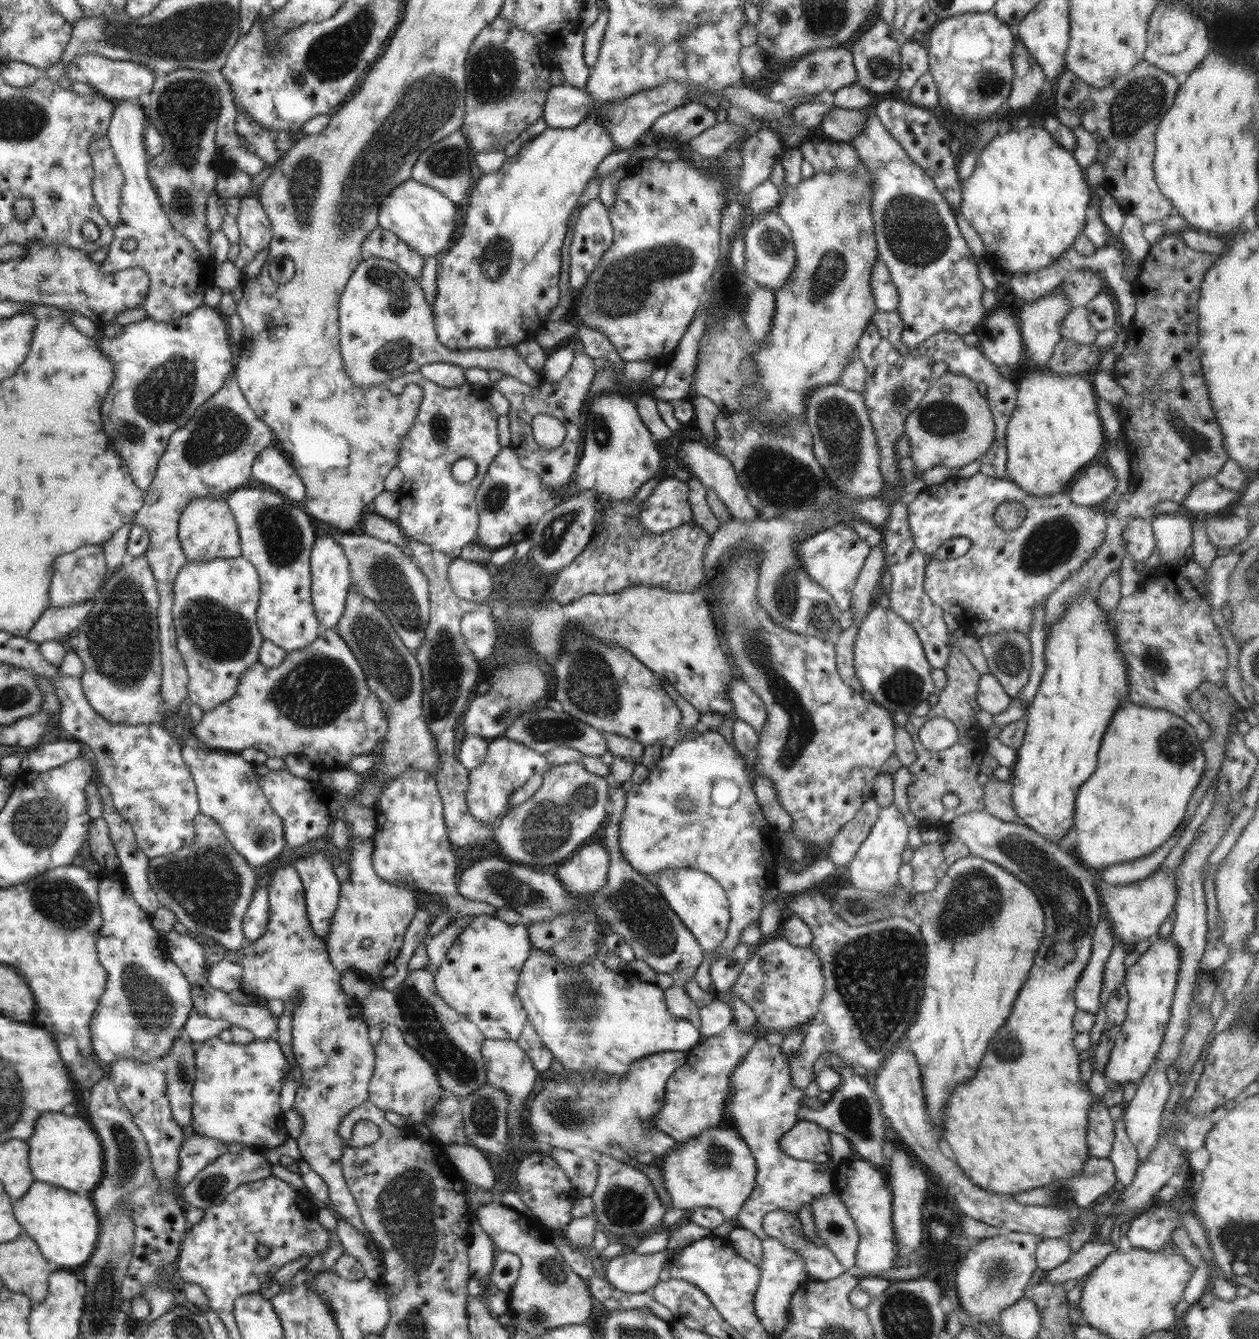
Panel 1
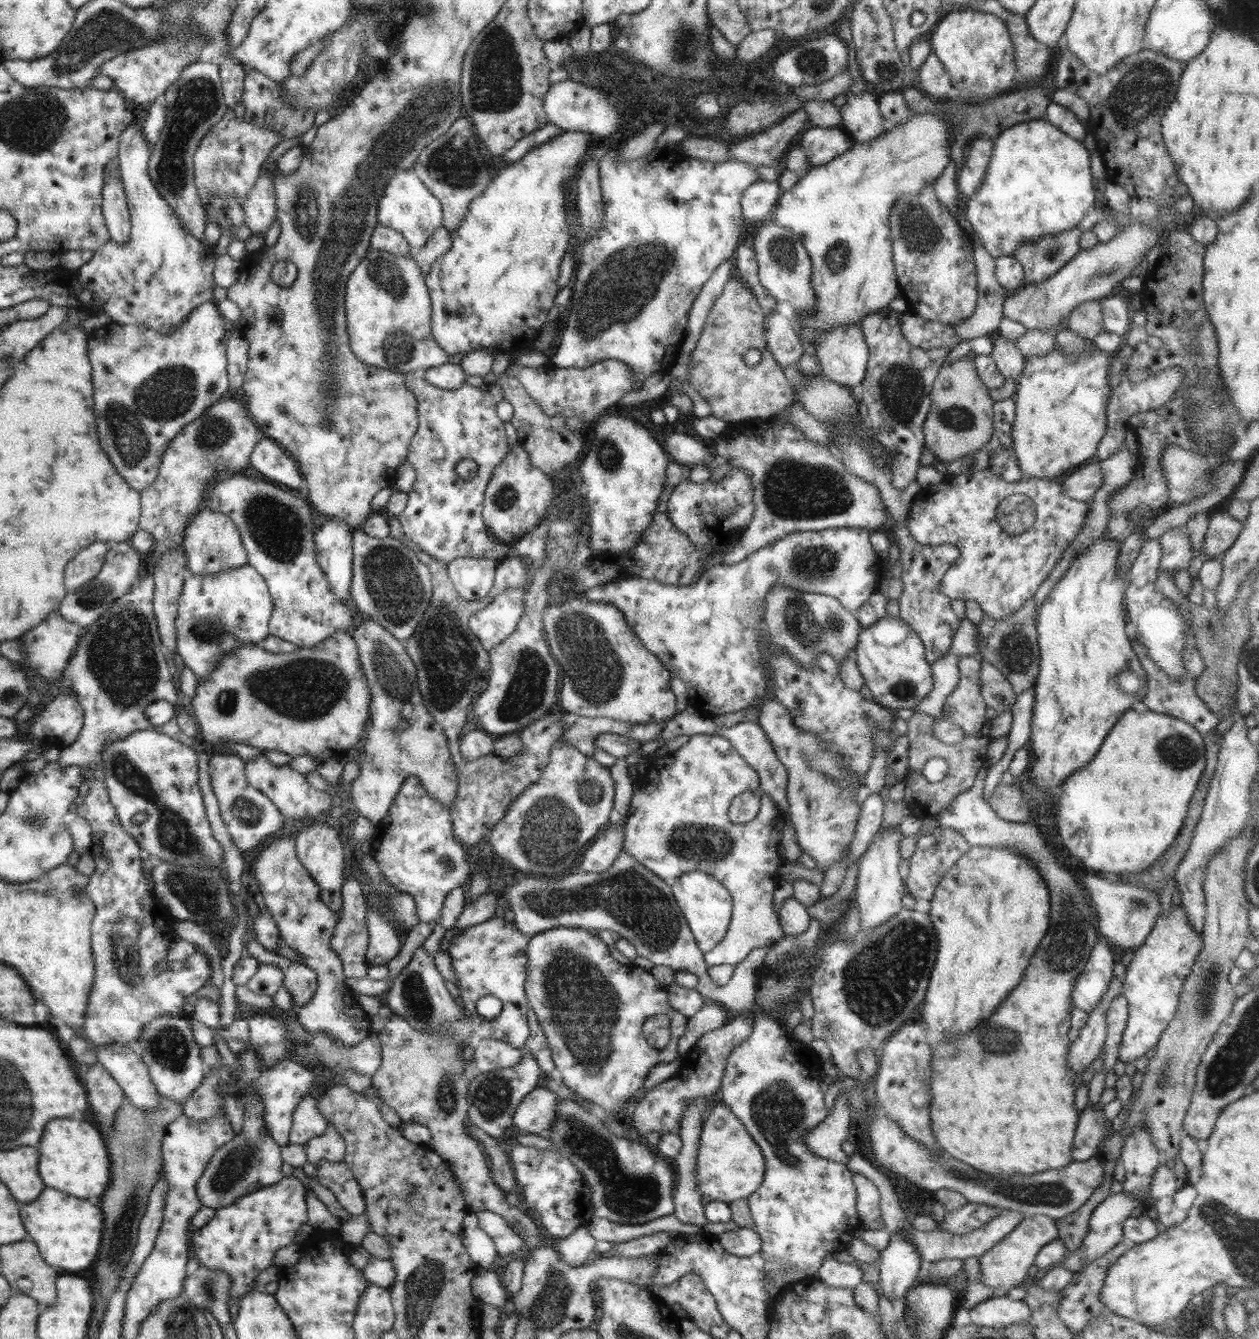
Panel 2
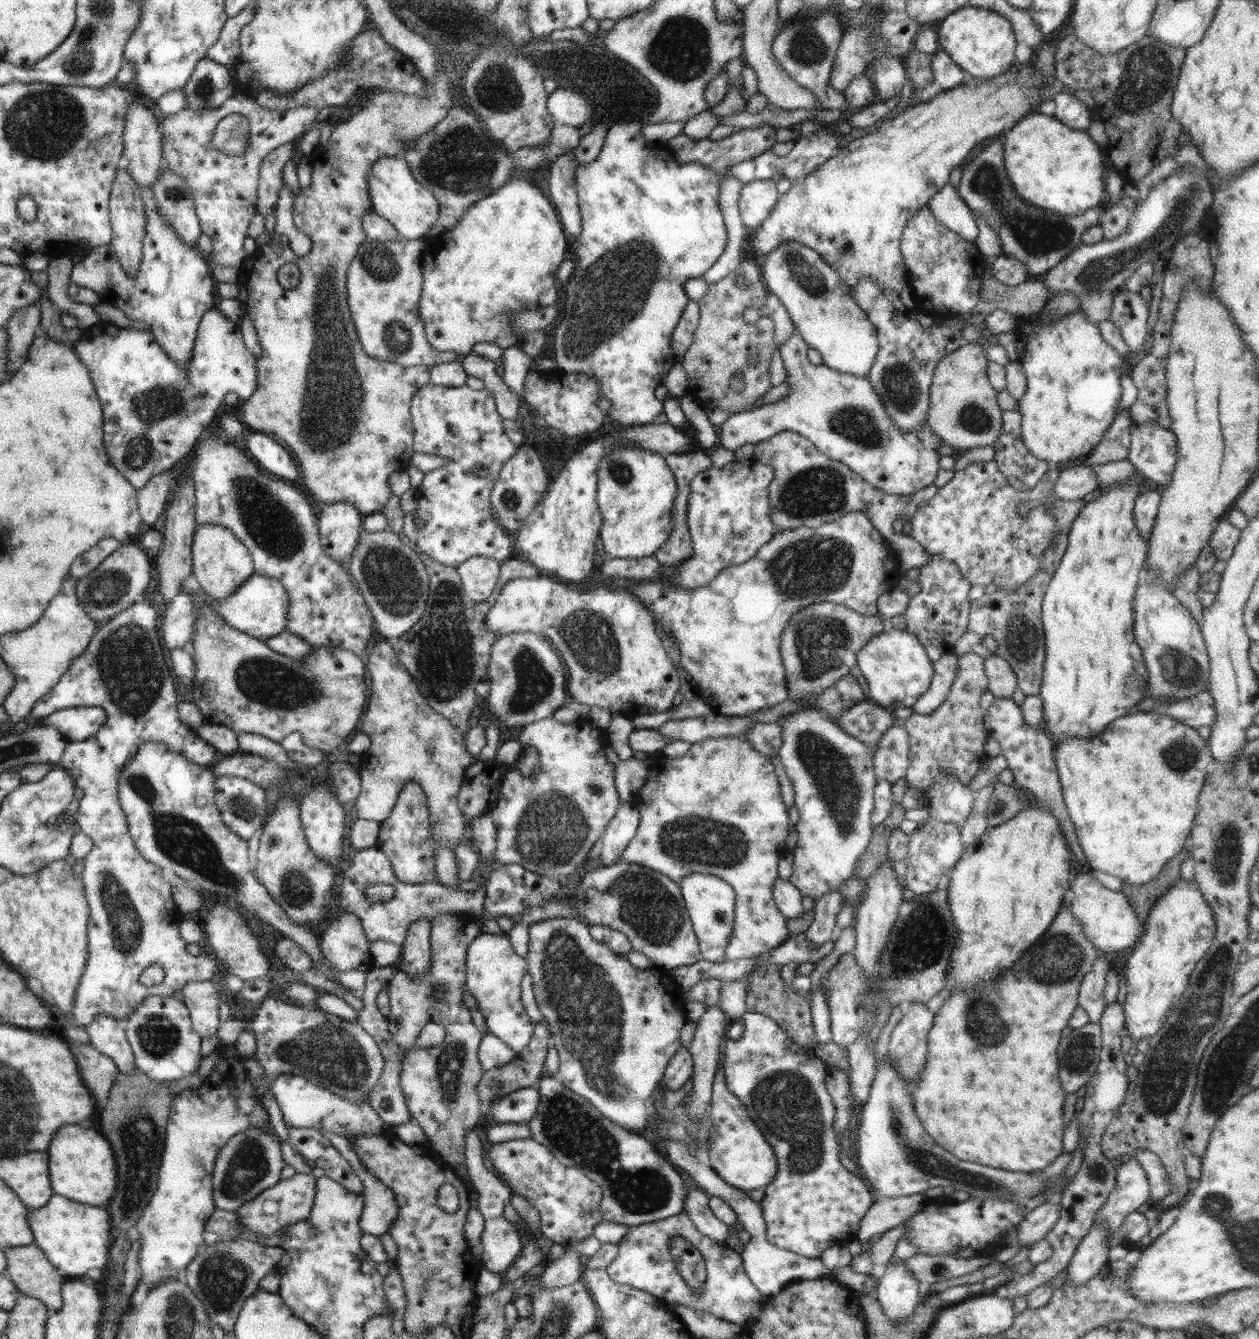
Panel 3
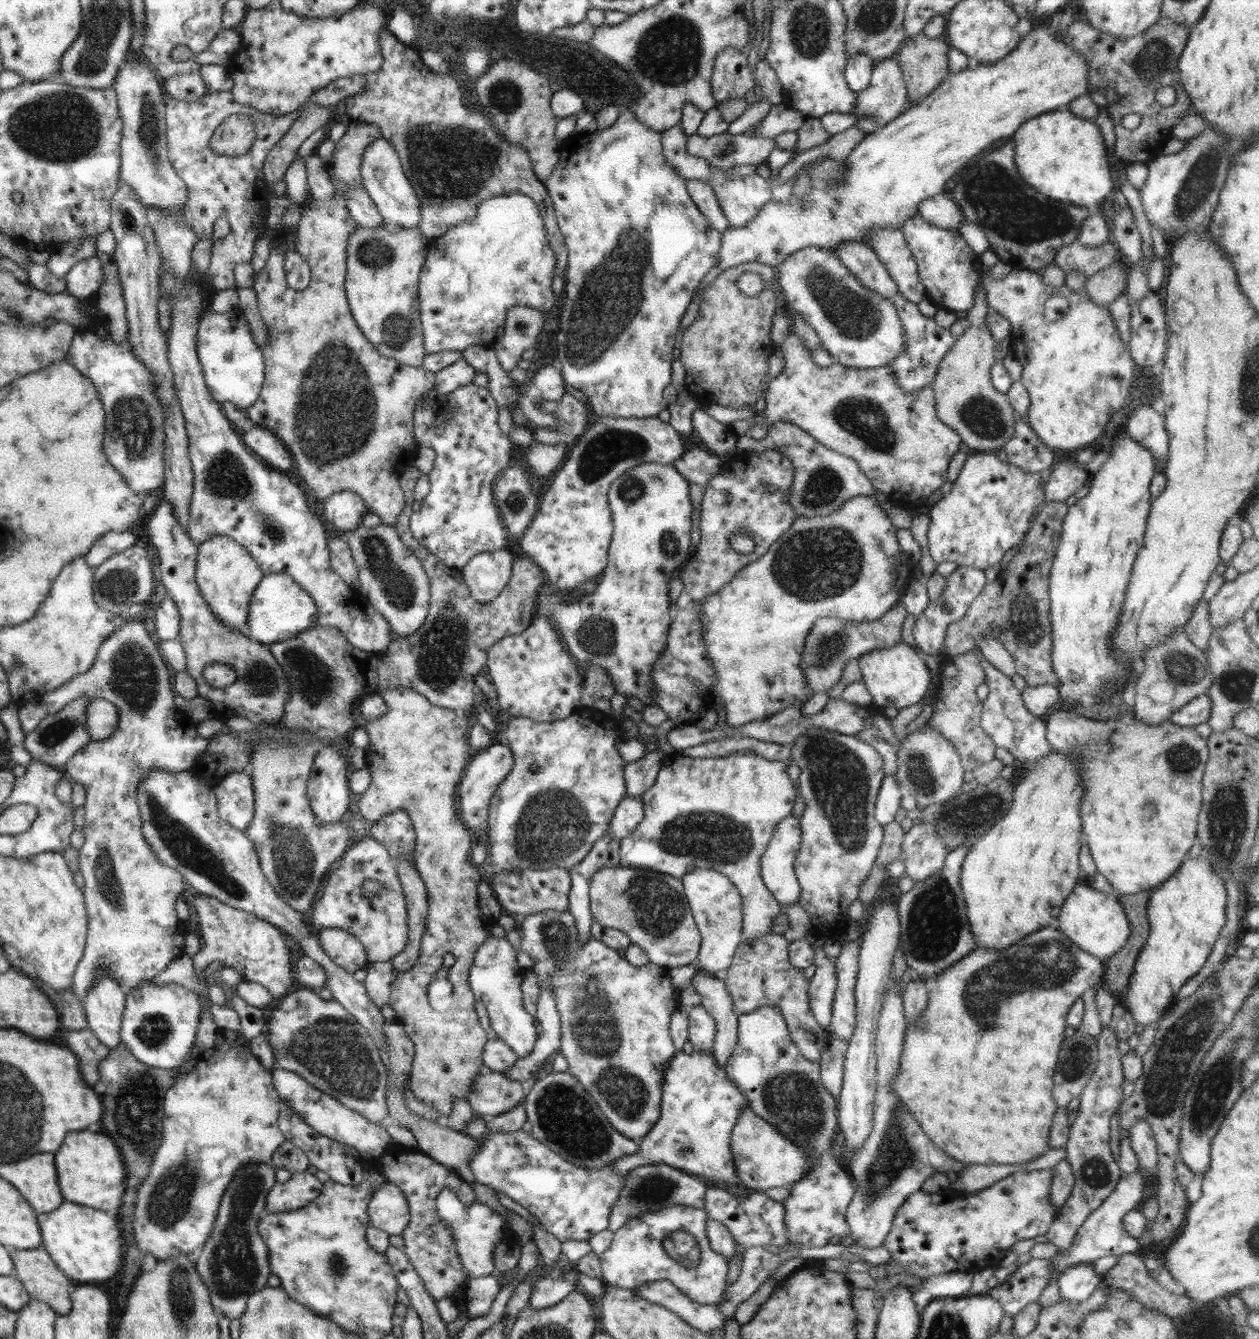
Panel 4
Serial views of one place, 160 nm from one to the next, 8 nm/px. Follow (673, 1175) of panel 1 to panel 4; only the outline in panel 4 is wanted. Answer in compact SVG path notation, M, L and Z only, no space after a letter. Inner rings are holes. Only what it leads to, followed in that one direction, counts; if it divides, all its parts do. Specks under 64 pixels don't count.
M699 973L693 978L692 986L701 996L701 1006L715 1020L715 1039L711 1052L719 1066L725 1066L737 1043L739 1014L733 1009L730 993L722 977ZM744 1107L736 1119L730 1137L732 1161L736 1165L738 1184L756 1192L784 1187L789 1191L806 1173L816 1166L816 1156L810 1156L775 1126L760 1118L750 1107Z

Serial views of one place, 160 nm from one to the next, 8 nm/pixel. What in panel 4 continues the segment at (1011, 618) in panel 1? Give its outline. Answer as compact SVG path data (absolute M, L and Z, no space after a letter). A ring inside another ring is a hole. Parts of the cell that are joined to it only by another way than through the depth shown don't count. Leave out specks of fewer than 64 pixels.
M977 451L975 455L968 454L962 470L957 479L952 483L950 492L945 494L942 499L938 500L938 502L935 502L928 510L928 516L930 517L927 532L928 550L930 550L932 560L934 560L935 564L937 565L941 562L955 562L956 564L959 564L959 566L970 566L985 571L991 566L994 566L994 564L998 564L998 562L1004 558L1004 554L1006 554L1008 550L1014 548L1018 549L1018 546L1023 546L1025 536L1031 529L1031 520L1033 520L1033 517L1035 516L1035 510L1037 510L1042 502L1045 501L1045 492L1040 487L1040 477L1040 473L1028 473L1014 466L1014 464L1003 462L998 459L998 455L994 452Z

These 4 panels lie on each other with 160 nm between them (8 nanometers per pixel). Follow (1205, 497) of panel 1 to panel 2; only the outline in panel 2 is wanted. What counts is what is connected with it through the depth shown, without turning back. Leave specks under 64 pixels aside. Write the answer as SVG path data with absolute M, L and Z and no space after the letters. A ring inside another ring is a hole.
M1171 444L1161 458L1162 474L1166 477L1171 505L1189 504L1201 497L1207 488L1211 460L1201 454Z

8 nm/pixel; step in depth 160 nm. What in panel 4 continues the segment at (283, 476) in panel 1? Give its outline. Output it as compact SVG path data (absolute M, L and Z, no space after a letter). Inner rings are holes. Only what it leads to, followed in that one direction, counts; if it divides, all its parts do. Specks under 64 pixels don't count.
M252 427L248 432L241 433L241 439L266 466L282 473L292 466L293 458L289 450L268 429Z

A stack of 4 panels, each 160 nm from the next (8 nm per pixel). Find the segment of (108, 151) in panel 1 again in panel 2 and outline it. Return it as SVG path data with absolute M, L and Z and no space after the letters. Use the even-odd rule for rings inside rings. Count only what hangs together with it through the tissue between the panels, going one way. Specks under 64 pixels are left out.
M110 159L105 166L102 213L111 240L120 244L129 241L130 211L128 211L128 203L126 203L119 162L116 159Z

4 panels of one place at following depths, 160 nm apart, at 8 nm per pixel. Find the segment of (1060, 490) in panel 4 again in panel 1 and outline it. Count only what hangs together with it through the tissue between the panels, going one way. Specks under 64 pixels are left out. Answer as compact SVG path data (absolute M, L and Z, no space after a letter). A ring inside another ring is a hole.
M1095 463L1084 468L1066 491L1074 504L1091 507L1110 497L1117 484L1117 478L1110 469Z

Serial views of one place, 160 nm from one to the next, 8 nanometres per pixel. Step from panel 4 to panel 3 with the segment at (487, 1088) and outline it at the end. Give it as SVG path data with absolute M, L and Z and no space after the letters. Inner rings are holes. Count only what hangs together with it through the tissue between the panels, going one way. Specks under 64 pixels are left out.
M526 1087L505 1094L497 1101L493 1100L488 1112L497 1122L528 1124L537 1113L539 1090L537 1087Z

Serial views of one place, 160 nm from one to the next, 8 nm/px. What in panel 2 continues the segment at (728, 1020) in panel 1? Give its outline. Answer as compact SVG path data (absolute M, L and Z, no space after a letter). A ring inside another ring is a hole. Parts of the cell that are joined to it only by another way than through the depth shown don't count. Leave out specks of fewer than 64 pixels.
M705 1004L694 1016L687 1017L687 1025L684 1036L679 1037L678 1050L680 1056L694 1048L694 1044L706 1032L716 1030L728 1022L727 1009L720 1004Z

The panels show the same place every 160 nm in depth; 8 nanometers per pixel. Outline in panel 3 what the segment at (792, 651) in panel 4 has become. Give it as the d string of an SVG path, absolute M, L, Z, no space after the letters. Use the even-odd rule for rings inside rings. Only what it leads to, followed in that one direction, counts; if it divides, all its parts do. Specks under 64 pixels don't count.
M849 512L841 516L838 520L832 522L825 522L818 526L818 528L810 528L808 526L800 526L798 528L790 528L777 532L764 546L758 549L758 552L741 565L727 566L722 569L706 586L701 586L692 590L682 590L669 584L665 579L655 579L650 581L648 579L641 579L640 582L633 582L630 586L626 586L625 590L629 590L631 594L637 596L639 601L648 609L653 610L655 614L655 623L658 626L659 634L662 638L669 636L675 638L678 645L678 652L680 652L680 666L688 675L692 676L692 680L698 685L698 698L706 702L706 705L714 708L716 713L725 716L750 716L752 713L758 712L762 709L773 707L787 700L787 683L786 672L782 664L782 657L780 654L780 635L785 629L787 622L790 620L791 614L797 610L803 609L810 603L815 602L835 602L860 614L874 616L877 614L877 600L882 592L889 591L896 588L900 579L904 578L904 572L900 576L900 564L896 560L896 554L892 551L890 543L871 525L870 519L861 512Z

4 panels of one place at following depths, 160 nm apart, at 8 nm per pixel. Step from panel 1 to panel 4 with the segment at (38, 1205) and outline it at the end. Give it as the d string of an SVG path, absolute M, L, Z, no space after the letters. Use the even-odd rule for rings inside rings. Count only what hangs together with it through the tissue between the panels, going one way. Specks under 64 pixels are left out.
M65 1200L54 1212L37 1214L36 1219L42 1235L41 1247L46 1249L56 1266L77 1284L93 1285L96 1281L112 1278L118 1272L122 1262L122 1242L115 1215Z

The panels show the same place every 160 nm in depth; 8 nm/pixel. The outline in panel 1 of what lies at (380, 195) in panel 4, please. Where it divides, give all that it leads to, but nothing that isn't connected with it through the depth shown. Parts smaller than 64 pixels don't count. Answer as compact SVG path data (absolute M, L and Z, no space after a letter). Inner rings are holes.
M411 178L393 187L390 196L383 201L378 212L378 225L392 232L422 259L442 255L451 247L459 227L456 226L456 206L434 187L423 185Z

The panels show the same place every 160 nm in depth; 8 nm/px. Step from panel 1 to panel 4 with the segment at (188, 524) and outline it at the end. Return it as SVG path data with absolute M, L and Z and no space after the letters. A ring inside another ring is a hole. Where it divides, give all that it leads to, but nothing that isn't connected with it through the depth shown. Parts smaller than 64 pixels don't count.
M214 535L197 545L195 581L210 610L230 628L248 636L247 618L250 599L264 573L250 553L227 536Z

